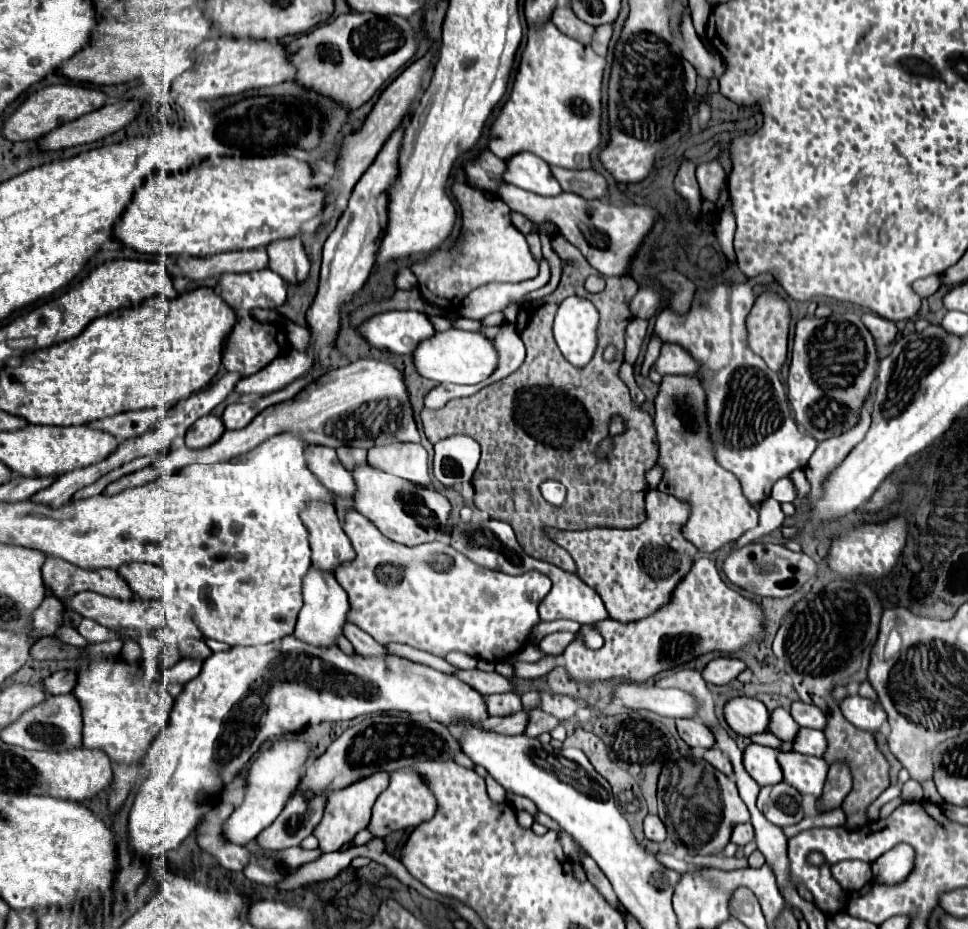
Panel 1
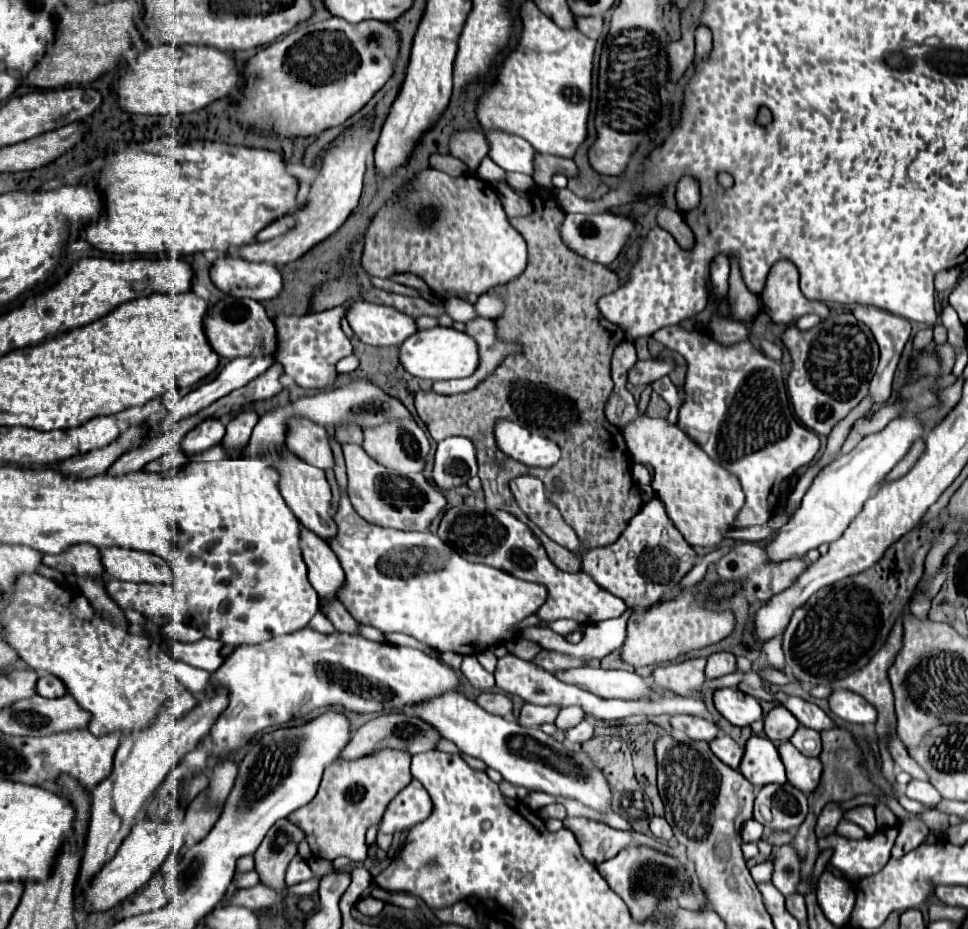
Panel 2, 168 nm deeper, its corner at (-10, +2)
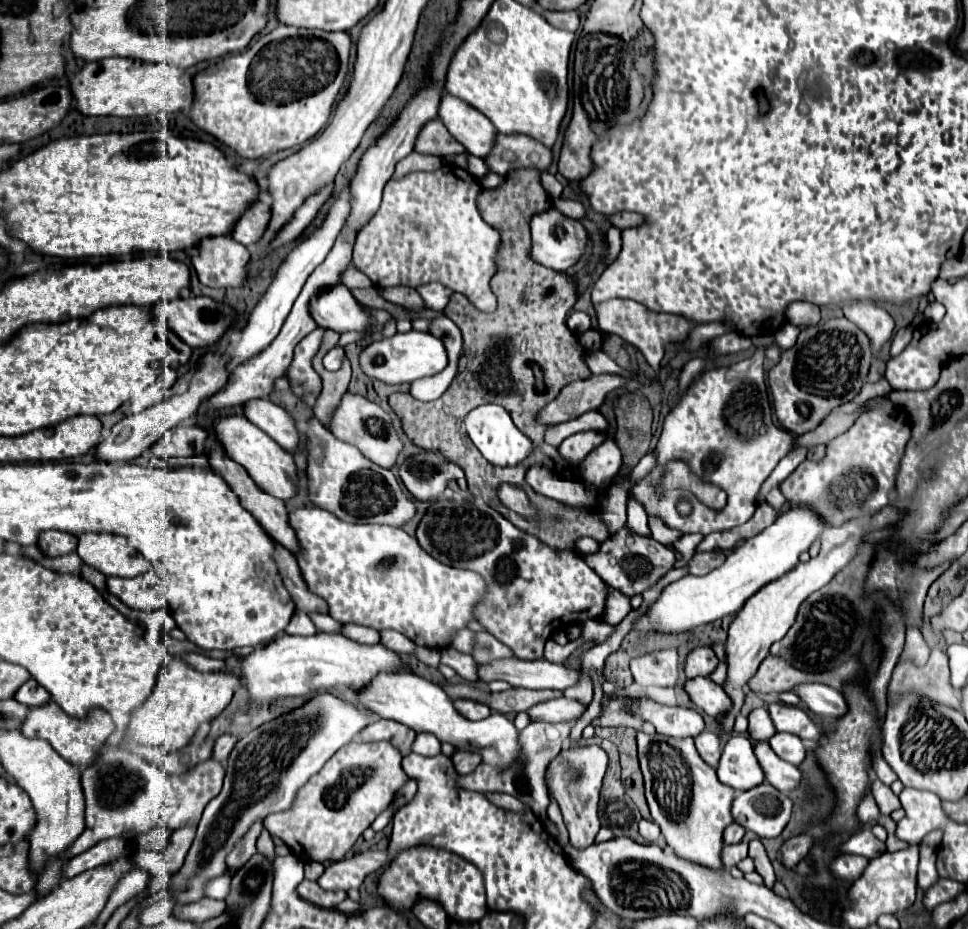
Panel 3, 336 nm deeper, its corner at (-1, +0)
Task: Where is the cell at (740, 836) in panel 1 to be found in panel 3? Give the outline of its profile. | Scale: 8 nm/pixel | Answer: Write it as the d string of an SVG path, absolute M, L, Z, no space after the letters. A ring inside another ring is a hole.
M729 824L729 828L725 828L725 844L739 844L745 836L745 828L741 828L739 824Z

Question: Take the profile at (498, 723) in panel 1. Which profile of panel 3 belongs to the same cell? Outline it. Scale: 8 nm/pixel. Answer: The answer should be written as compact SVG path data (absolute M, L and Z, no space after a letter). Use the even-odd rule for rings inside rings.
M555 698L531 706L527 710L533 722L561 722L561 720L575 720L585 712L585 706L579 702L571 702L567 698Z

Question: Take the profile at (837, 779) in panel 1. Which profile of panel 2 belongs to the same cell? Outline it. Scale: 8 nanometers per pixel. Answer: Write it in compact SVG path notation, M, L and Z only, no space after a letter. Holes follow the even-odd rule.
M828 804L828 806L822 810L822 814L820 814L818 822L816 822L816 836L818 836L818 838L830 836L830 834L836 830L836 826L838 826L840 820L842 820L842 810L840 810L840 806L838 806L838 804Z

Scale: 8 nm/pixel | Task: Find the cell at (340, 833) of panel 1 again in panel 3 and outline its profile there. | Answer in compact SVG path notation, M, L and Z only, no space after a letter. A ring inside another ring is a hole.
M349 742L327 760L305 788L301 788L297 804L289 812L267 816L263 824L271 836L281 838L303 862L343 860L365 828L389 808L397 788L409 780L401 768L401 758L401 752L385 742Z

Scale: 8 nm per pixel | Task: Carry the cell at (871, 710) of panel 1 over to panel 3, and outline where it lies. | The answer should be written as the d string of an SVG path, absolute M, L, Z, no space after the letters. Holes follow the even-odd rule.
M813 682L813 684L801 684L801 688L797 688L795 692L801 696L801 702L805 702L811 712L823 718L839 720L849 710L845 696L831 686Z

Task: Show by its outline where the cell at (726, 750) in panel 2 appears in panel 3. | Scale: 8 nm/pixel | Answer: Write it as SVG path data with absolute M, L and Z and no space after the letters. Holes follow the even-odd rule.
M703 732L703 734L699 734L699 736L695 738L695 746L697 746L697 752L701 754L701 758L703 758L709 766L717 768L719 758L721 758L721 752L723 752L723 742L721 742L721 738L719 738L717 734L713 734L713 732Z

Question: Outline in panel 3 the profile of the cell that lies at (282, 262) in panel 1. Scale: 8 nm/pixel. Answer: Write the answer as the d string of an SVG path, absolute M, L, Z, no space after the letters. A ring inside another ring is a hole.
M262 191L257 204L253 204L253 208L249 208L249 212L245 212L245 216L241 216L241 220L237 222L237 232L233 232L233 238L243 244L243 246L253 246L257 244L263 234L269 228L271 222L271 206L273 203L271 195Z

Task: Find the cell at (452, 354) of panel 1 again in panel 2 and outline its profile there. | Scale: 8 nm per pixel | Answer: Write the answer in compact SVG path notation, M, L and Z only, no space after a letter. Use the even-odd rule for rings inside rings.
M434 326L428 330L420 330L412 334L402 346L398 348L398 360L404 366L404 370L416 378L426 380L450 380L450 378L466 378L478 368L478 346L476 342L454 328L442 328Z

